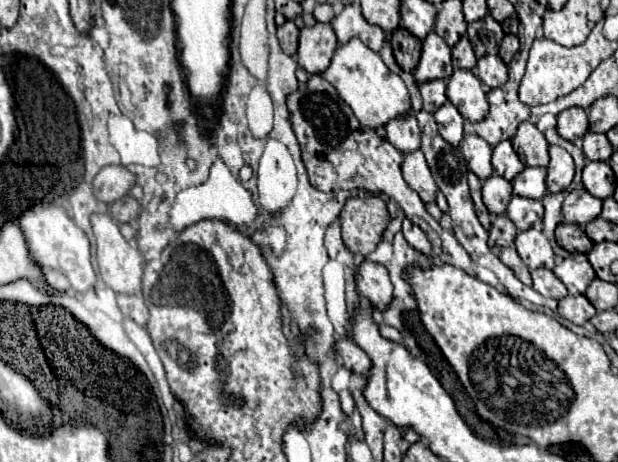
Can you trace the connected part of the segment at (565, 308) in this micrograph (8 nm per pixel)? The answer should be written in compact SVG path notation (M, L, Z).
M578 294L578 296L564 296L562 300L558 300L556 312L562 318L582 326L584 322L588 322L596 314L596 308L590 304L590 300L584 294Z

